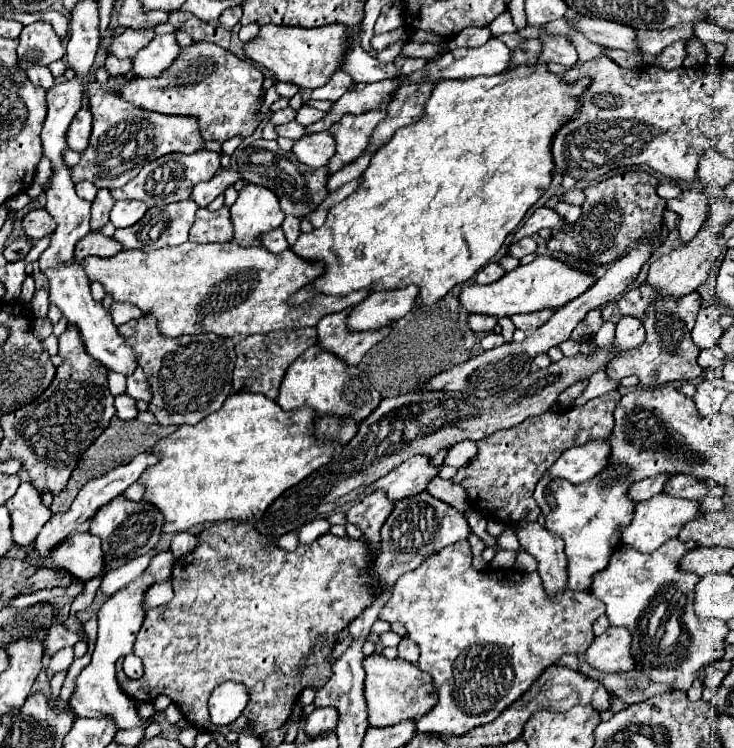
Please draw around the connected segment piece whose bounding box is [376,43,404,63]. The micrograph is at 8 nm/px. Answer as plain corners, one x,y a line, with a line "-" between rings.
396,43
396,45
388,47
388,49
384,49
382,53
376,55
376,59
378,59
380,63
392,63
392,61
396,59
396,55
400,53
400,45
404,45
404,43

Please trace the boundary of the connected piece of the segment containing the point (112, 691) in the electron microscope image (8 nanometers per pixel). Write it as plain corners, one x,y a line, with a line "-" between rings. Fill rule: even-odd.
142,575
138,577
134,583
130,583
128,587
116,591
100,609
98,613
98,641
96,641
96,649
92,655
90,665
78,675
76,679
76,691
70,699
70,707
74,709
74,713
78,717
108,717
116,723
116,729
134,729
134,727
144,727
148,723
148,719
140,717
132,699
128,695
124,695
124,691
118,685
116,679
116,671
114,665
118,661
120,655
128,655
132,653
134,641
136,641
136,633
142,627
142,619
144,619
144,611
142,611
142,599
144,599
144,591
154,583
152,577

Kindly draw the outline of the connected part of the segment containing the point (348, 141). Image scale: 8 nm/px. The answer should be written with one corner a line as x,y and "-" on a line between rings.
386,109
368,111
362,115
344,113
338,123
334,123
328,133
336,141
336,153
328,161
328,175
342,169
346,163
352,163
370,143
374,127
386,117

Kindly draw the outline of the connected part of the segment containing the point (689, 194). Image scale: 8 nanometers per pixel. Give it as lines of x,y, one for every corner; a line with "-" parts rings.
684,189
676,199
668,201
668,209
680,215
680,239
682,243
688,243
696,237
708,215
708,195
700,193
700,189

